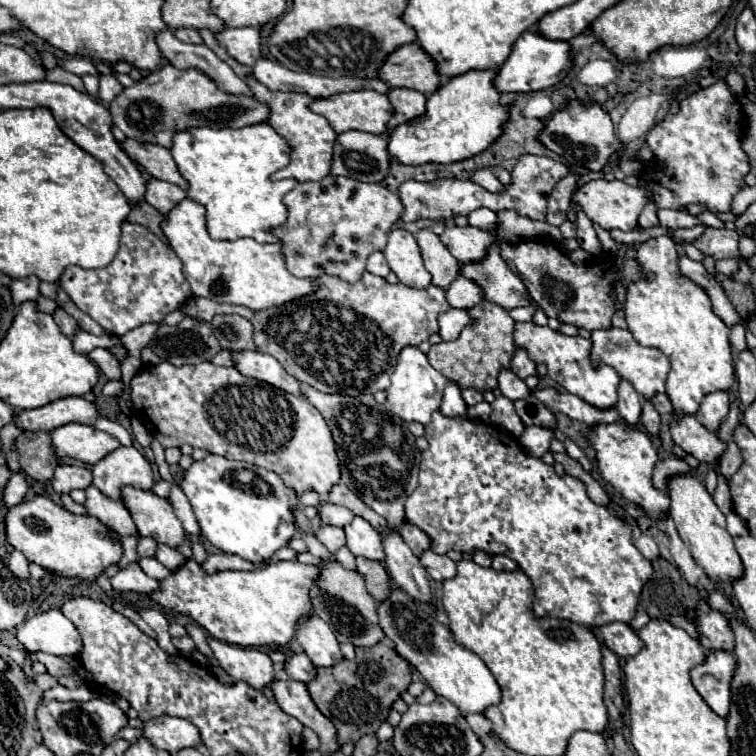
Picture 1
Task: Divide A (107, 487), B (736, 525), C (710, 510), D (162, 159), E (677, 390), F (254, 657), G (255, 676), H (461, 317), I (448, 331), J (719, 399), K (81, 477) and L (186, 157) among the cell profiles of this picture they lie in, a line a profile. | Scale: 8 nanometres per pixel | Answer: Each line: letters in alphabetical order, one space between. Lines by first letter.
A
B
C
D
E
F G
H I
J
K
L

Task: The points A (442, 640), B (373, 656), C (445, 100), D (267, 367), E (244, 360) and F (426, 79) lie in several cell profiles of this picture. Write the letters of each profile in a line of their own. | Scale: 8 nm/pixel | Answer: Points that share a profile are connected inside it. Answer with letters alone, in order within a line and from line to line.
A
B
C
D E
F

